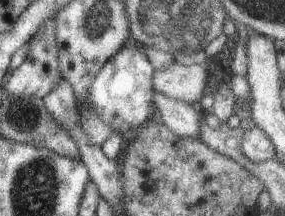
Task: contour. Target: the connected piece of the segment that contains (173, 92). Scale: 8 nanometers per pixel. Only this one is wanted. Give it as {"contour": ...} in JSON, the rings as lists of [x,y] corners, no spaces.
{"contour":[[[174,62],[164,69],[156,69],[152,87],[156,93],[185,104],[196,104],[207,84],[208,62],[180,65]]]}

